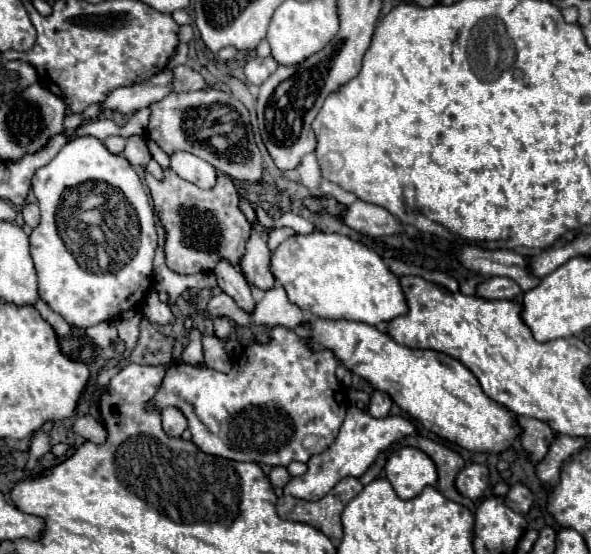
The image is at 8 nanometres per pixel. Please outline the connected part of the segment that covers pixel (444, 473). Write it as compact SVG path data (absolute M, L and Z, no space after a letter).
M408 436L404 440L404 444L414 446L418 450L426 452L434 460L434 464L438 468L438 490L446 498L450 498L450 500L466 506L466 508L472 508L474 506L474 502L468 500L468 498L464 498L456 490L456 486L454 486L456 474L464 468L464 460L462 460L462 456L458 452L454 452L452 448L448 448L448 446L440 444L440 442L434 442L430 438L424 438L424 436Z

